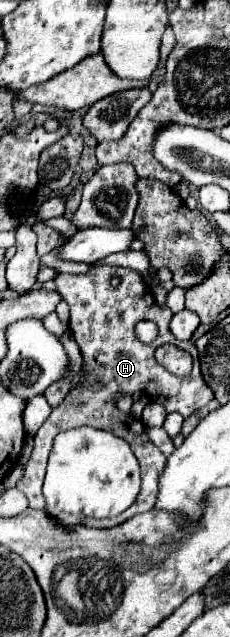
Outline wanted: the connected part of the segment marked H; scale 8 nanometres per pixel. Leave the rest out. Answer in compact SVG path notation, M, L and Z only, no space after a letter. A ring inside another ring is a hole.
M95 266L87 274L57 274L55 284L57 292L63 296L63 300L69 304L71 310L69 328L83 354L83 374L77 386L73 386L71 392L63 398L63 402L53 408L51 416L35 434L35 446L31 458L25 464L23 478L17 482L17 488L27 496L29 508L33 510L45 510L41 484L45 476L47 456L53 446L53 438L59 432L79 426L93 426L109 430L123 438L123 412L119 412L115 404L117 394L143 392L147 396L153 396L153 400L157 400L159 404L163 404L169 414L179 412L183 418L191 416L193 412L197 412L199 408L203 408L207 402L213 400L213 390L205 386L201 374L195 342L193 340L179 342L169 332L169 320L173 318L173 312L167 306L159 306L155 302L151 286L145 284L145 280L135 270L121 266ZM113 276L121 278L121 284L117 288L109 286L109 280ZM139 320L157 322L159 336L155 342L141 344L135 338L133 328ZM163 344L175 344L177 348L193 354L193 372L187 378L177 378L155 362L153 354Z

